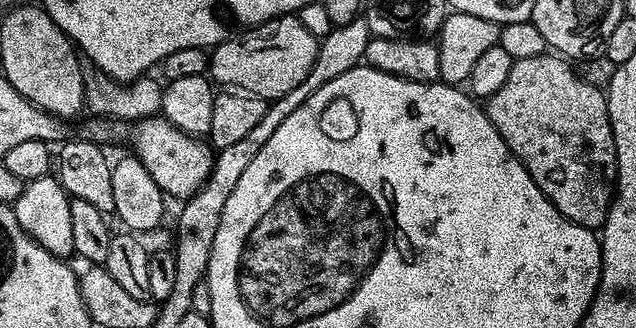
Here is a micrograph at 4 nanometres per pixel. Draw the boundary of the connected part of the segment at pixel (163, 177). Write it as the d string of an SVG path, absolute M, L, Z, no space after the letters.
M161 115L146 117L143 121L134 122L130 126L131 145L134 156L153 175L153 183L161 187L168 198L186 199L198 191L205 179L209 179L211 168L215 162L215 153L206 140L191 137L185 131L173 127Z

